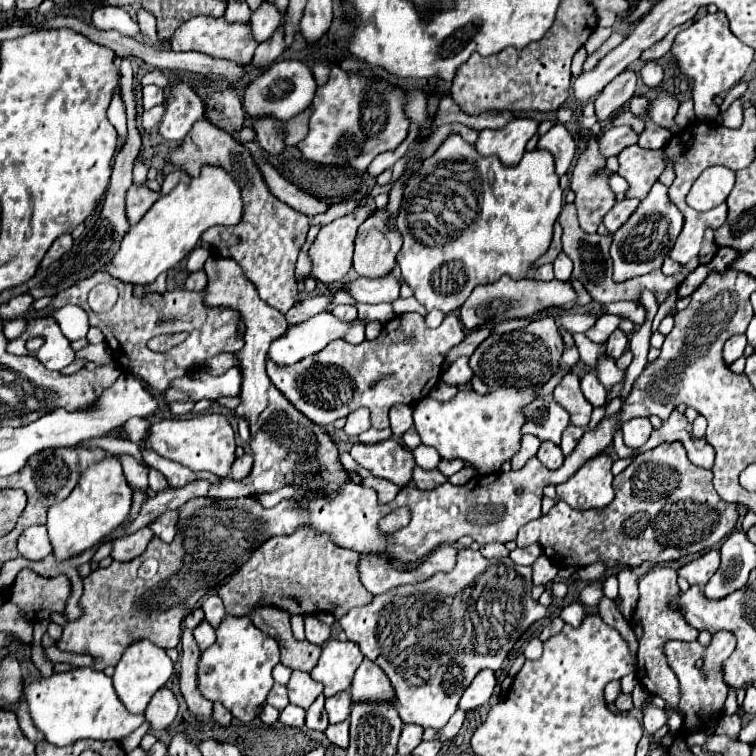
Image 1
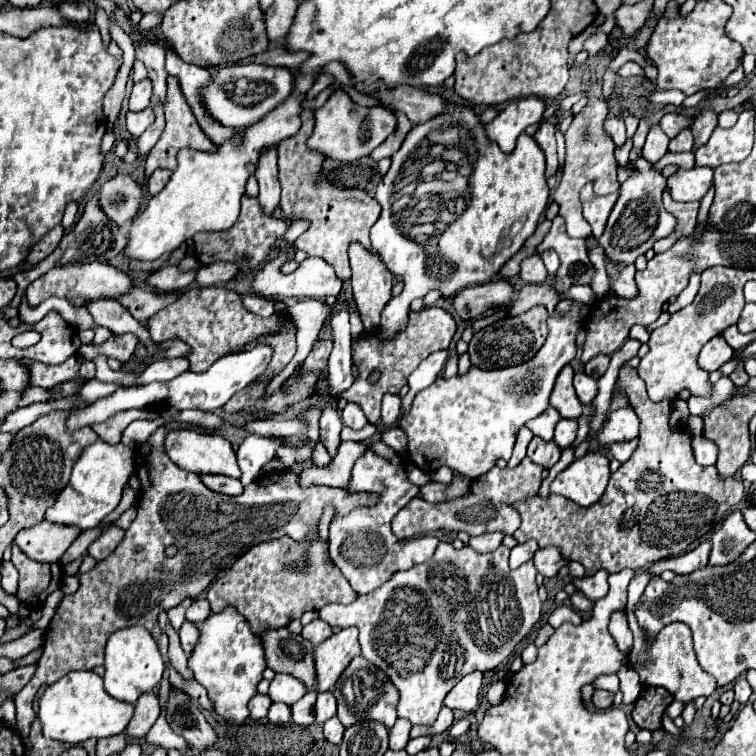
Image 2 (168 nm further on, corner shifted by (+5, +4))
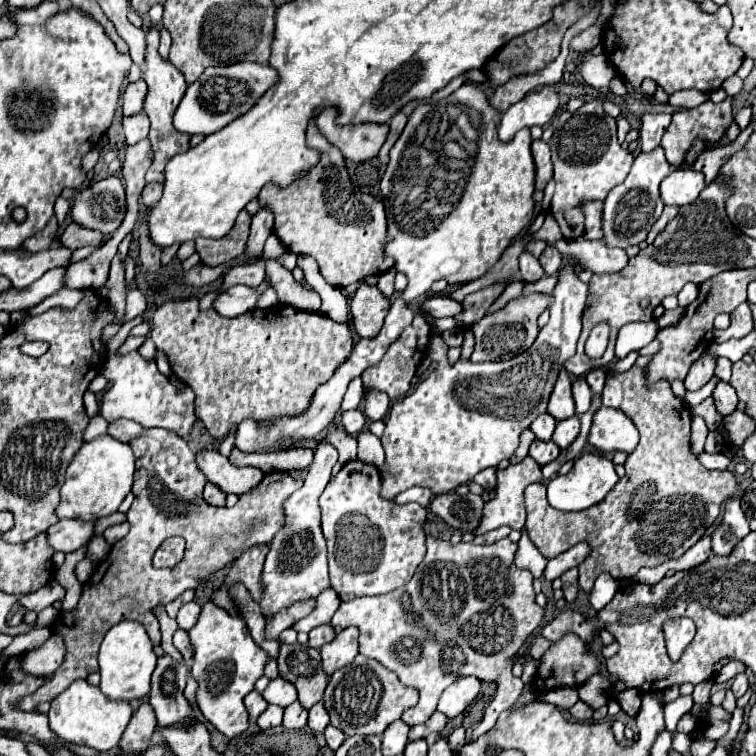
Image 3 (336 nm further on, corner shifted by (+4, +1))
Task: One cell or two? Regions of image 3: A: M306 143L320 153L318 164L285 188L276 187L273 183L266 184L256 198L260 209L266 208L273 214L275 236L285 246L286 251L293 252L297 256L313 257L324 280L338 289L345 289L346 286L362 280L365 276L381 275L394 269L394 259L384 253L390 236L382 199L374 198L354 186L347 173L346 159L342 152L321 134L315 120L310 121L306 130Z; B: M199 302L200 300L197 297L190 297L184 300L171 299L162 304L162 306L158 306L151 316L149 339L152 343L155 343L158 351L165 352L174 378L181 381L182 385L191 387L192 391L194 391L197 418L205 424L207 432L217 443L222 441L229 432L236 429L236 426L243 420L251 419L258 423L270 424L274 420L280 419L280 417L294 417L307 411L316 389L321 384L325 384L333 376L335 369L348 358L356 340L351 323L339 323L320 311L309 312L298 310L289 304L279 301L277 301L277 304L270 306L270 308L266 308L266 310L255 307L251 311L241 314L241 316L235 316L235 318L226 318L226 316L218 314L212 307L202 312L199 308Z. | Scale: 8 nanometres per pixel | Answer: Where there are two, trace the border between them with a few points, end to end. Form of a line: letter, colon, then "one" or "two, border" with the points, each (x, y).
A: one
B: one

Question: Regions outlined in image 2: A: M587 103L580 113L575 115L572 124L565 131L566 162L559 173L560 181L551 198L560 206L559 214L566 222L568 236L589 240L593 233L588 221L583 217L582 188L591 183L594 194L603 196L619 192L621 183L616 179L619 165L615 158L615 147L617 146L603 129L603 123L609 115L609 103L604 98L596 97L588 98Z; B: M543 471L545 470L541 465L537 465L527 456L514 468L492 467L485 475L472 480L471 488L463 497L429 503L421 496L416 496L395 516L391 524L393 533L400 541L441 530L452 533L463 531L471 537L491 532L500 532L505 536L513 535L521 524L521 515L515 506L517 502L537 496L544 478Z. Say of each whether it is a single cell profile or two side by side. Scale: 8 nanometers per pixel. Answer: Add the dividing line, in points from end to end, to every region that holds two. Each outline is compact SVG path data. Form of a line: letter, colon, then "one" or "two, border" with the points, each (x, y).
A: one
B: one

